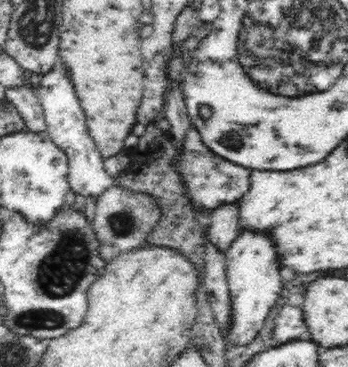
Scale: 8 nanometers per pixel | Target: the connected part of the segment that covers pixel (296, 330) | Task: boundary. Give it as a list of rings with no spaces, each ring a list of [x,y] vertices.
[[[288,305],[282,306],[275,316],[275,328],[273,337],[279,344],[287,344],[293,340],[310,340],[309,330],[303,321],[303,310],[301,307]]]

